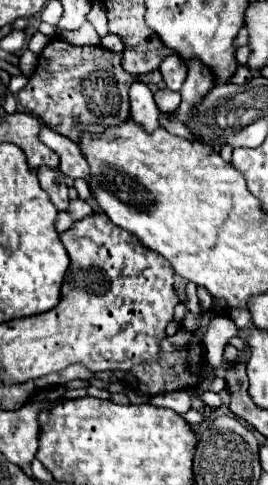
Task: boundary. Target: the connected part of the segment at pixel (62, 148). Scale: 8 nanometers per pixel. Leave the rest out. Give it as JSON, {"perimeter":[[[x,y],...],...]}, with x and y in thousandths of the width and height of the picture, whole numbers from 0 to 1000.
{"perimeter":[[[157,262],[149,270],[149,287],[224,324],[224,353],[269,369],[306,365],[313,373],[328,373],[336,381],[336,344],[299,311],[299,303],[284,303],[284,295],[269,295],[261,287],[239,287],[231,278],[209,278],[209,270]]]}

